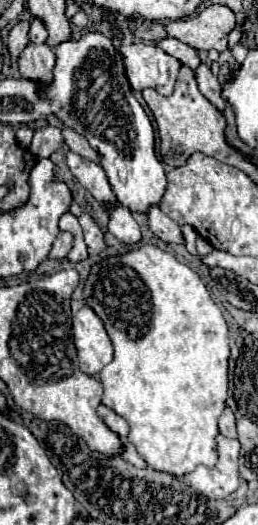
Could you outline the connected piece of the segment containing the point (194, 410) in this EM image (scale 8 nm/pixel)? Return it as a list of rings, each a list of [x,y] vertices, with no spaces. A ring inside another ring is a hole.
[[[142,246],[138,250],[126,252],[122,256],[112,256],[108,260],[102,260],[98,264],[92,266],[90,278],[84,286],[84,300],[86,304],[102,318],[108,336],[112,340],[114,346],[114,360],[104,366],[100,370],[100,382],[104,384],[104,396],[102,396],[102,404],[112,408],[116,414],[120,414],[128,424],[130,424],[130,432],[128,432],[128,440],[136,446],[138,454],[146,460],[146,464],[154,470],[160,472],[168,472],[174,476],[182,476],[192,472],[196,466],[204,464],[204,466],[214,466],[218,462],[218,452],[216,452],[216,436],[218,432],[218,418],[226,408],[226,398],[228,398],[228,358],[230,358],[230,348],[228,348],[228,326],[226,320],[220,312],[220,308],[214,304],[214,300],[210,298],[206,286],[200,282],[198,274],[188,268],[186,264],[178,262],[172,254],[160,250],[158,246]]]

